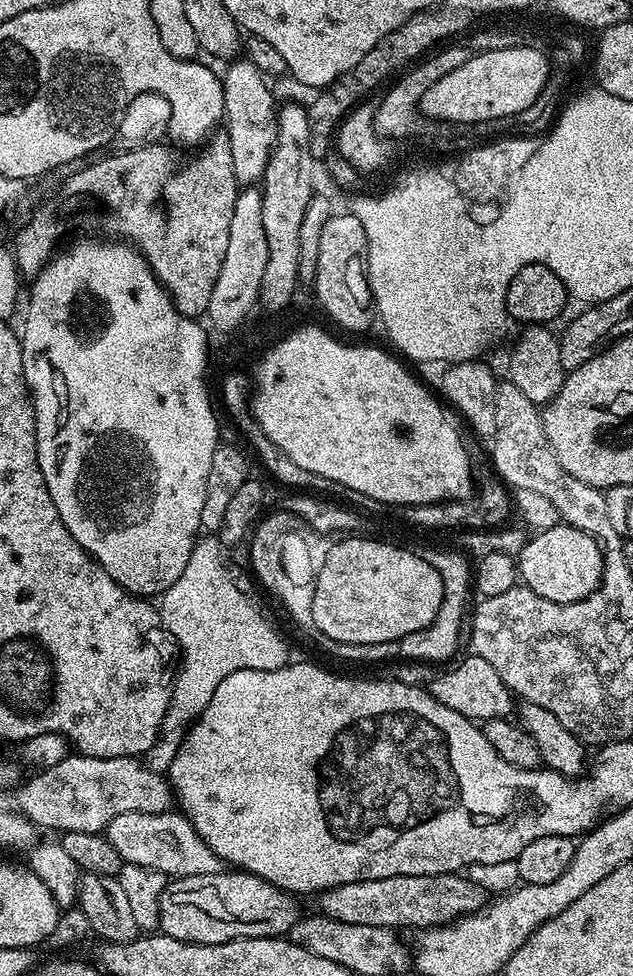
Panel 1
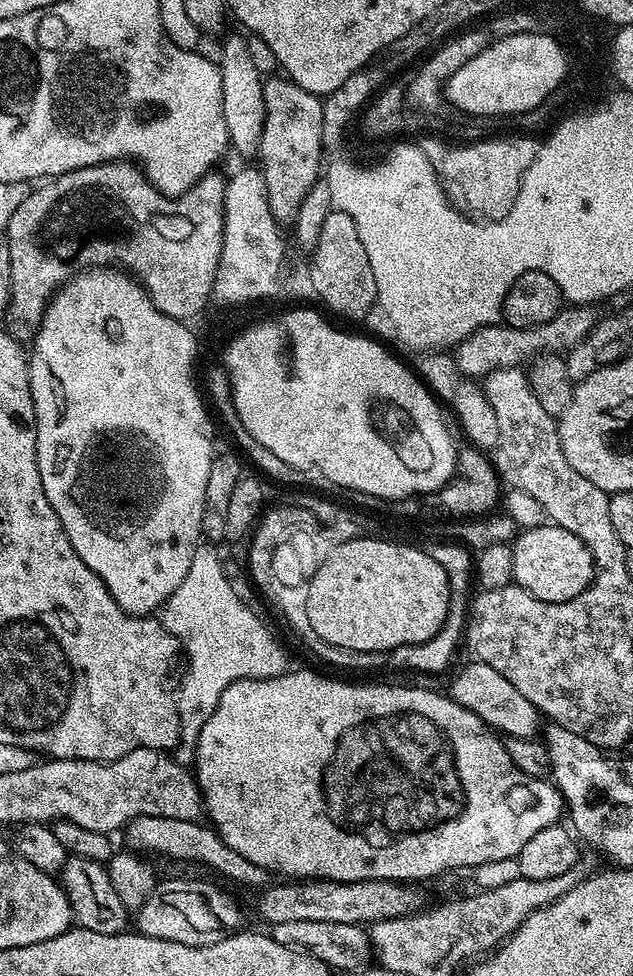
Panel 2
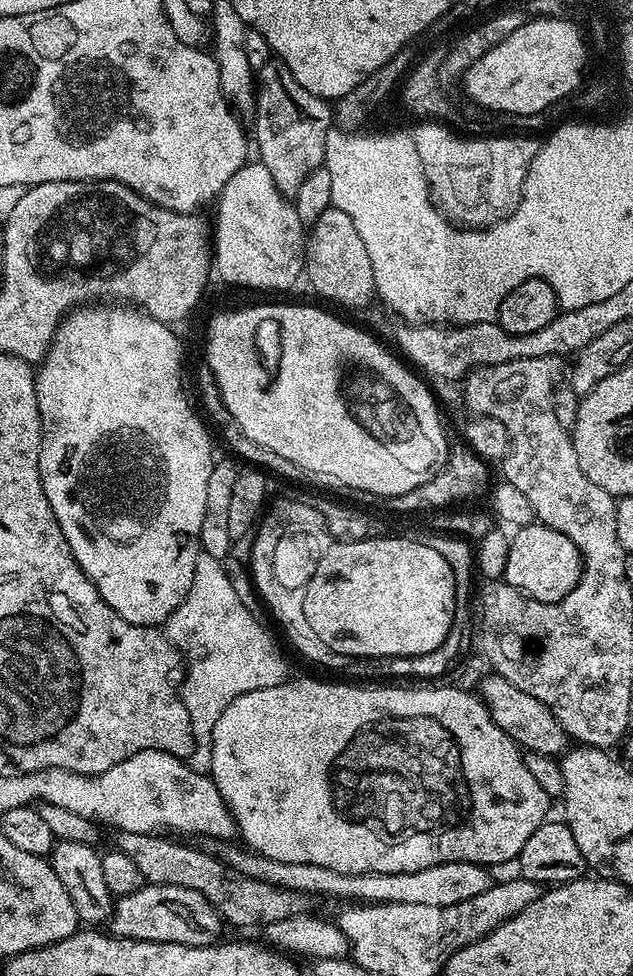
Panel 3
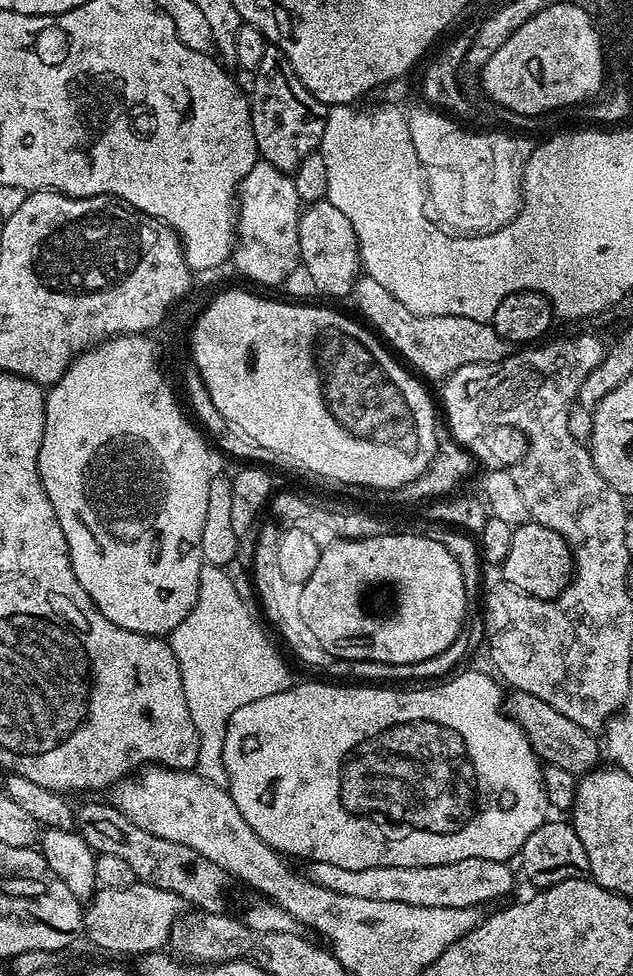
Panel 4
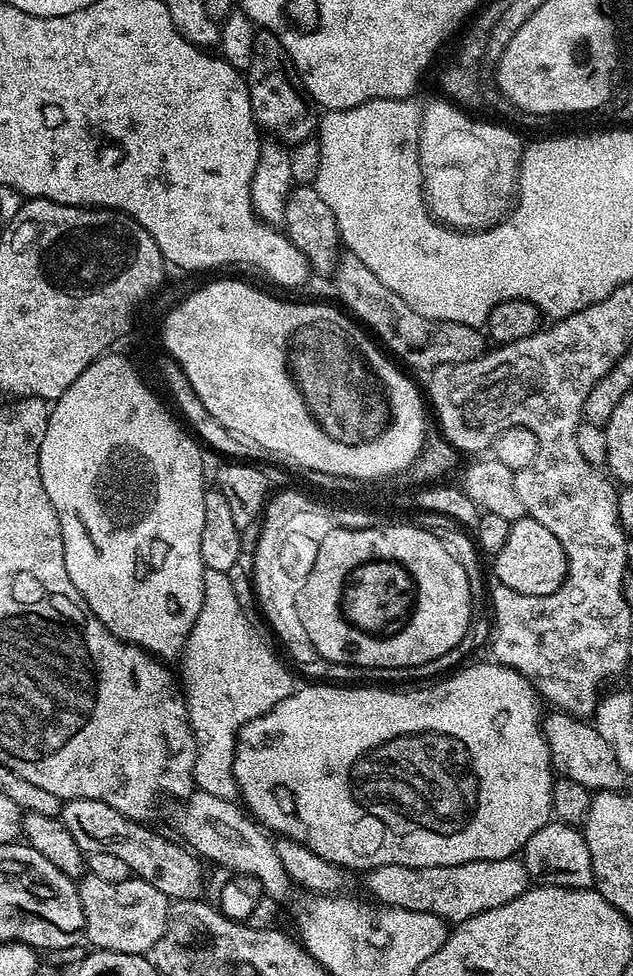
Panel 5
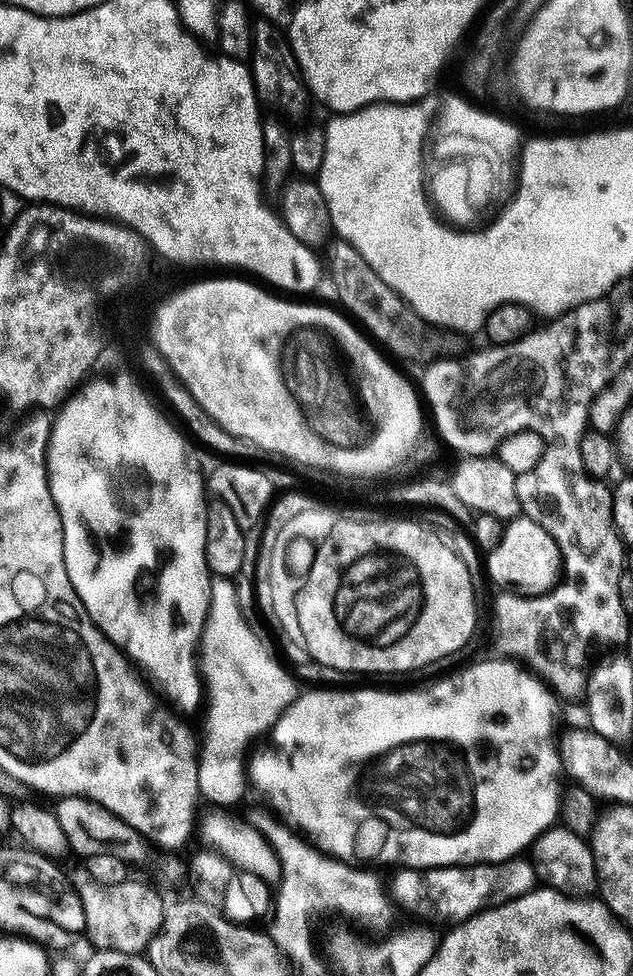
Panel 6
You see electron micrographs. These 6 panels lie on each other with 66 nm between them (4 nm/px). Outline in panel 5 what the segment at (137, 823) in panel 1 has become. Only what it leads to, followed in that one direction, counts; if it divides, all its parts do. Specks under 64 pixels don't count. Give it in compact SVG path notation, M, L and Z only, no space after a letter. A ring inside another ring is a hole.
M507 856L501 860L479 860L454 866L434 866L433 868L411 868L410 866L378 866L367 869L363 873L364 888L373 901L389 908L429 912L440 916L445 922L468 920L471 916L482 914L486 910L494 910L494 906L506 906L506 902L514 902L530 887L530 877L519 859Z

